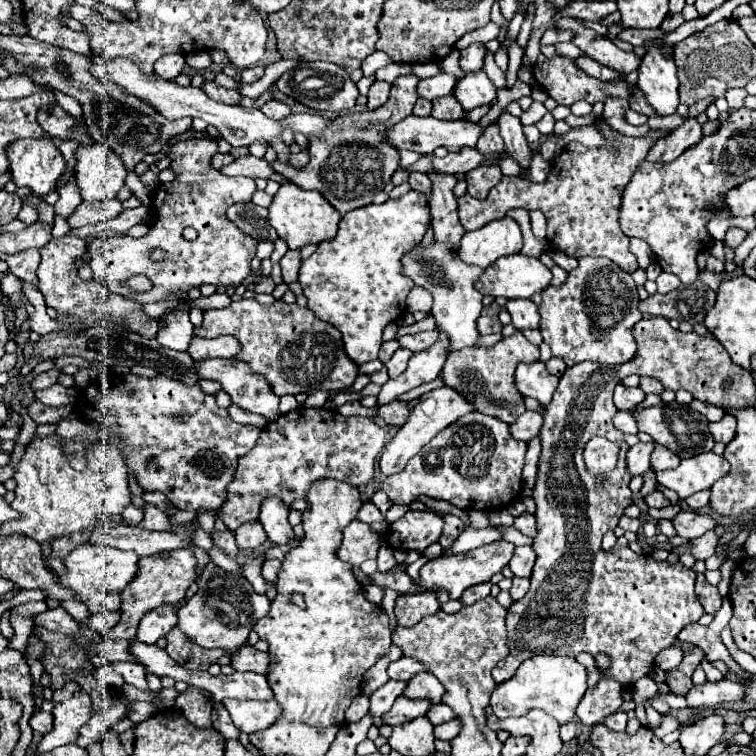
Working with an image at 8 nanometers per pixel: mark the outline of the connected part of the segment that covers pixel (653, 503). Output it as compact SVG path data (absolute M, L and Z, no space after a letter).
M655 491L655 493L647 495L647 497L645 497L645 503L647 503L649 507L655 507L655 509L663 509L663 507L669 507L669 505L671 505L669 499L667 499L661 491Z

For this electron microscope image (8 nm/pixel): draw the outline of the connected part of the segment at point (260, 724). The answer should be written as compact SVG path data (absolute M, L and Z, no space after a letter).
M223 701L235 727L243 733L267 729L281 715L277 701Z

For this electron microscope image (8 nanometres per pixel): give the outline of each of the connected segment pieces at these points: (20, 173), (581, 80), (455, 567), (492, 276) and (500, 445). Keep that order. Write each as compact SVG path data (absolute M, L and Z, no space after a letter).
M49 137L17 139L7 149L9 171L17 187L31 187L37 195L55 191L65 171L65 159Z
M555 53L551 59L545 59L543 63L535 63L533 65L533 75L535 75L535 81L549 93L549 97L553 97L559 105L571 105L575 101L589 101L589 103L595 103L595 101L605 101L607 97L625 97L629 99L629 87L627 87L627 81L619 79L619 81L613 81L613 83L603 83L595 77L589 77L583 69L577 69L575 65L575 59L569 59L569 57L563 57L559 53Z
M497 541L497 543L491 543L491 545L483 545L479 549L467 551L467 553L449 555L449 557L437 557L433 561L427 561L421 567L417 585L419 585L421 591L445 589L451 599L459 599L461 593L467 587L479 585L479 583L487 583L495 573L499 573L509 563L509 559L513 557L513 549L515 549L513 543L509 543L509 541Z
M527 255L499 257L479 277L477 291L481 295L507 297L507 299L529 299L533 293L543 291L551 281L551 271L537 259Z
M467 413L449 429L437 433L407 467L385 479L385 493L397 505L411 505L421 495L447 501L459 509L499 509L507 507L521 489L521 471L527 443L515 441L509 425L481 413Z

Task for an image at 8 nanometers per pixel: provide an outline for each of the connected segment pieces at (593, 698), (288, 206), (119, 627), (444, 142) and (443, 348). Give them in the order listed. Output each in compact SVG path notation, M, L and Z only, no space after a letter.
M597 655L595 667L597 667L601 679L593 689L587 689L581 703L577 705L577 717L579 717L579 723L581 723L581 729L575 737L575 741L577 741L577 747L581 751L591 749L589 737L591 737L593 725L601 723L605 717L619 711L619 707L623 703L621 701L621 685L617 685L617 681L613 681L611 677L605 675L605 671L609 669L609 657Z
M285 181L281 183L277 195L273 197L273 203L269 205L269 223L275 227L277 235L287 241L289 249L301 249L309 243L321 243L329 241L337 233L337 225L341 221L341 215L321 193L317 191L305 191L297 185Z
M189 549L171 551L171 557L157 557L157 555L141 557L137 577L133 577L133 581L121 591L121 595L123 595L121 621L113 629L109 629L109 633L105 633L105 637L133 641L135 633L137 633L137 625L145 613L157 609L161 605L179 603L181 599L185 599L185 591L195 581L195 563L197 563L195 555Z
M409 115L407 119L403 119L401 123L397 123L387 133L387 139L397 149L411 149L411 151L417 151L421 155L429 155L437 147L445 147L449 153L459 153L465 147L475 147L481 135L483 135L483 127L479 127L479 125L475 125L475 123L467 121L467 119L441 121L441 119L433 119L433 117L415 117L415 115Z
M439 331L439 341L435 341L431 345L431 349L423 349L419 353L413 353L409 359L407 369L397 377L397 379L389 379L383 387L381 393L377 397L379 405L391 403L395 401L401 393L419 387L423 383L435 381L445 365L445 359L449 355L449 337L445 337L445 333Z

